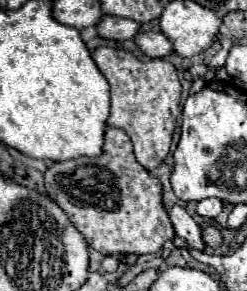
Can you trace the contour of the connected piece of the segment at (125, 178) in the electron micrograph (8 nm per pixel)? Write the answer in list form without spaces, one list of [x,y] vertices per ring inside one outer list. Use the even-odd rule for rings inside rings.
[[[109,127],[105,133],[105,153],[101,157],[79,157],[65,163],[53,163],[45,171],[45,187],[49,197],[69,215],[75,229],[85,237],[89,247],[103,255],[147,255],[157,253],[165,241],[175,237],[171,219],[163,205],[163,187],[157,177],[153,177],[141,163],[137,163],[133,153],[133,143],[123,129]]]

